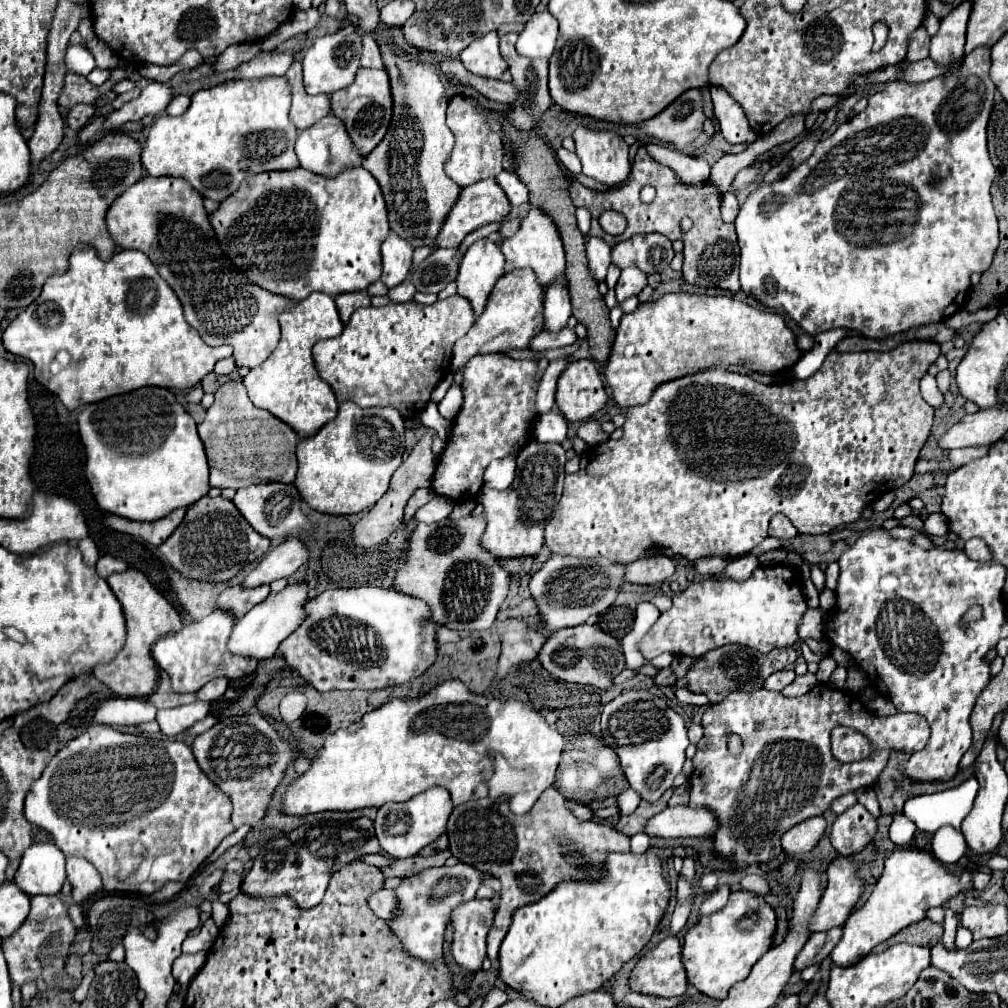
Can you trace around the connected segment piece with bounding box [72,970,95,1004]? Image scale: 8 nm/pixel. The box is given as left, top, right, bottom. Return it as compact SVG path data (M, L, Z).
M90 970L84 976L85 978L82 979L80 985L72 992L72 996L77 1003L80 1004L87 997L88 990L90 988L94 975L94 970Z

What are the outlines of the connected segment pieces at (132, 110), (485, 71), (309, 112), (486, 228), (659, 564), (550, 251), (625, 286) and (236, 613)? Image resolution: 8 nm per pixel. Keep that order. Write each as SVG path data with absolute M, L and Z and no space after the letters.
M150 83L146 89L142 89L140 97L132 99L118 111L112 111L106 119L104 129L114 129L128 121L140 121L144 115L162 115L172 99L174 99L174 89L170 85Z
M488 33L488 35L472 41L460 53L460 61L464 63L464 67L470 73L488 77L488 79L500 79L502 73L508 69L506 61L502 59L502 55L498 51L498 35L496 33Z
M294 61L284 77L292 89L290 121L296 125L298 131L314 125L318 119L330 113L330 95L308 95L304 91L300 61Z
M490 223L488 225L484 225L477 230L469 233L464 240L462 241L461 245L459 246L460 248L460 253L461 255L464 255L464 253L467 251L468 247L474 243L474 241L480 239L480 238L485 238L488 237L491 233L499 231L501 228L502 223Z
M666 555L642 557L626 567L624 579L636 585L654 585L670 579L674 573L674 561Z
M530 207L518 233L502 243L502 253L506 257L504 273L510 273L516 267L530 267L536 273L542 287L548 287L552 281L564 275L564 249L562 249L562 241L558 237L556 225L550 221L548 215L544 215L536 207Z
M636 267L622 269L622 275L616 283L616 297L622 303L624 299L628 299L632 295L638 295L644 287L646 287L646 273L642 273Z
M240 585L230 587L230 589L220 593L220 597L216 601L216 609L228 611L234 619L242 619L254 605L264 601L266 595L270 595L268 585L262 585L256 589L242 589Z

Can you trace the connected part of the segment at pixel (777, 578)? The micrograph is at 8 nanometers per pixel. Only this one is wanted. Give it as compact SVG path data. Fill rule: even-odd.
M762 565L758 567L748 581L736 583L730 579L714 581L714 577L694 581L690 583L682 593L674 595L674 605L660 615L656 625L646 633L646 637L640 643L640 649L644 657L656 657L660 653L674 653L680 657L702 657L706 651L738 643L752 649L758 649L762 653L770 653L776 647L792 647L798 641L798 625L800 619L808 607L804 601L804 595L800 586L803 586L801 577L796 575L797 570L786 569L782 565Z

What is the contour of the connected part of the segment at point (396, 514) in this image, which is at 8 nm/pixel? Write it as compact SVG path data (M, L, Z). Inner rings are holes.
M424 435L416 443L416 447L412 449L412 453L408 455L408 459L394 473L394 477L390 481L390 489L386 491L386 495L352 529L352 543L354 543L354 547L358 547L358 549L370 549L370 547L376 547L378 543L386 541L388 535L398 525L402 525L402 519L404 519L404 511L402 509L406 507L406 503L412 497L412 493L416 489L420 489L420 487L430 487L434 469L436 469L436 457L432 453L432 437L430 435Z

